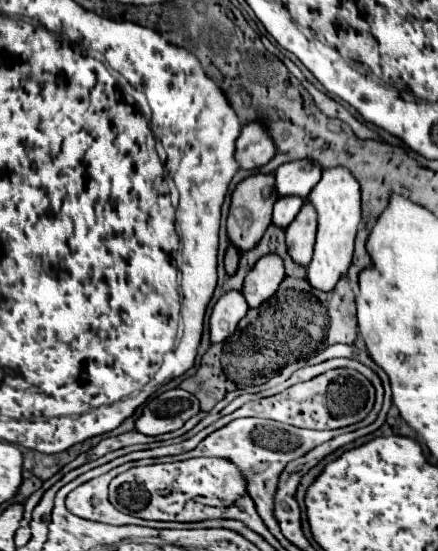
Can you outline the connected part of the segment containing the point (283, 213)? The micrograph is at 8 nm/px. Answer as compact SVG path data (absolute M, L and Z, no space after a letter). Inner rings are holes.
M280 197L276 201L276 205L274 205L272 223L276 227L286 229L294 221L294 217L298 215L298 211L300 211L302 205L304 205L304 199L300 199L300 197L288 197L288 199L286 197Z

